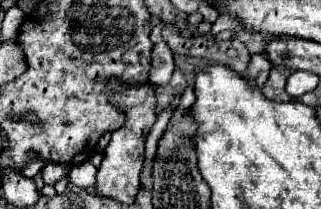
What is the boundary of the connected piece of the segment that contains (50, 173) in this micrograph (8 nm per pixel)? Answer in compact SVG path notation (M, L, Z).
M46 164L44 166L44 170L42 170L42 176L44 176L44 182L46 184L50 184L50 186L54 186L62 176L66 176L68 174L68 168L66 166L62 166L62 164Z

